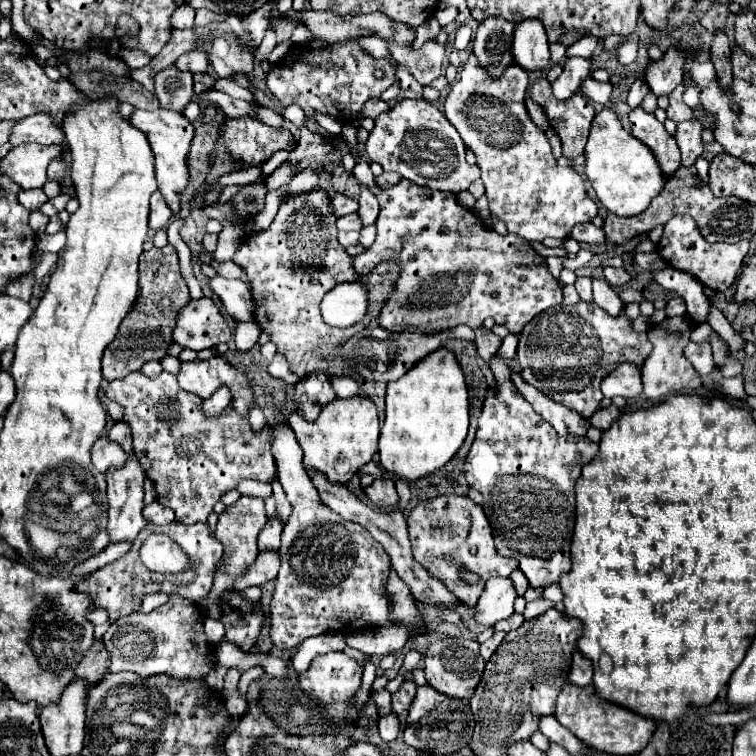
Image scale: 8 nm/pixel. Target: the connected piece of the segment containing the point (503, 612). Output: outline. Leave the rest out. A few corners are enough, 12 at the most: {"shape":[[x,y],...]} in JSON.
{"shape":[[493,577],[475,605],[473,619],[493,625],[515,613],[511,579]]}

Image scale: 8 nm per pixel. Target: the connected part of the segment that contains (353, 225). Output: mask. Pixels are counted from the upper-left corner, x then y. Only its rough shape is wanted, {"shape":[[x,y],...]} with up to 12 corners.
{"shape":[[357,213],[337,219],[339,231],[361,231]]}

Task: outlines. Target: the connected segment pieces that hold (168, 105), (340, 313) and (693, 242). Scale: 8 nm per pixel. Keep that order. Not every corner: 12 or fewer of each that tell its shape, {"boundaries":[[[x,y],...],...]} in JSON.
{"boundaries":[[[169,65],[155,75],[163,109],[183,111],[193,73]],[[363,281],[339,283],[323,297],[323,319],[351,327],[367,315]],[[689,215],[663,229],[657,253],[705,287],[737,281],[749,241],[709,243]]]}

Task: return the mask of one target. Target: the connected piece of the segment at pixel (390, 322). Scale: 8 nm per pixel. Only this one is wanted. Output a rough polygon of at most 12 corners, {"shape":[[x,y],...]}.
{"shape":[[357,127],[341,139],[379,201],[353,265],[401,273],[389,331],[509,333],[559,305],[519,235],[409,179],[377,189]]}

